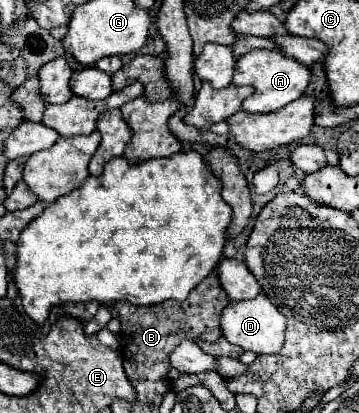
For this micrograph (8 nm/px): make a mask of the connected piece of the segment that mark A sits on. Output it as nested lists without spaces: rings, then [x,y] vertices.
[[[254,50],[238,58],[232,80],[232,84],[236,86],[250,84],[256,88],[256,92],[244,100],[244,110],[252,114],[270,114],[274,110],[284,108],[288,102],[298,100],[306,92],[308,82],[310,82],[310,68],[294,58],[282,56],[282,52],[278,50]]]

